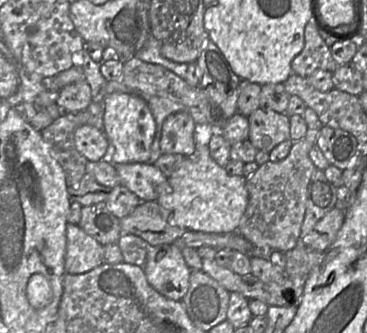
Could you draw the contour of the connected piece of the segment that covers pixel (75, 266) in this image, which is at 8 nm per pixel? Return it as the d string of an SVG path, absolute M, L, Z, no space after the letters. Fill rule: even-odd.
M78 225L66 226L66 274L83 274L103 264L103 247Z

